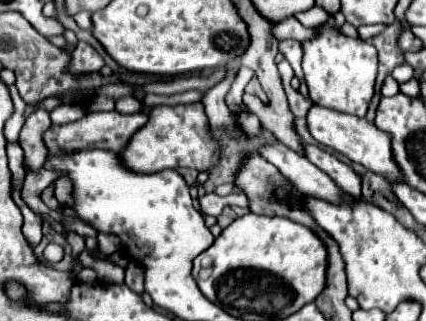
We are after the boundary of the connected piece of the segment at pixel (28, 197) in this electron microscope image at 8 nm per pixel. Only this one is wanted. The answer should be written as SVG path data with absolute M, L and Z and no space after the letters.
M41 168L39 172L29 172L27 170L27 178L25 178L25 202L29 208L37 210L37 212L49 212L47 206L43 206L39 194L55 180L55 172Z

